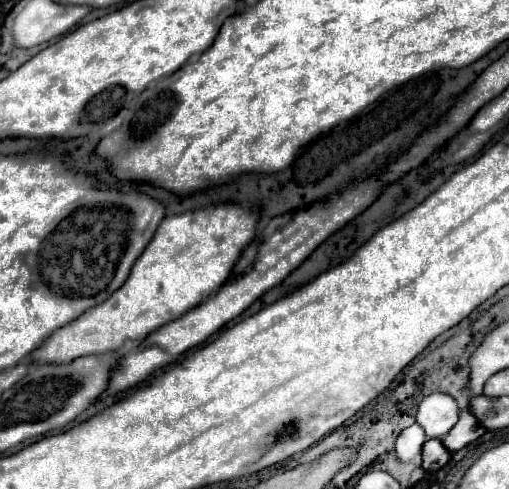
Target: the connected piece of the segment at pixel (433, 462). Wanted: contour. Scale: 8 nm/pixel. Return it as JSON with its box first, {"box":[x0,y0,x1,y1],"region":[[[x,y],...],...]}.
{"box":[423,439,451,471],"region":[[[429,439],[423,445],[423,469],[425,471],[439,471],[441,467],[447,465],[451,459],[451,453],[443,447],[439,439]]]}

